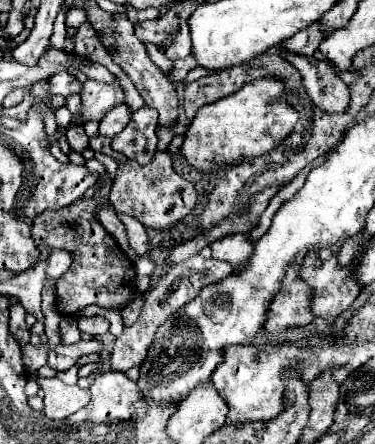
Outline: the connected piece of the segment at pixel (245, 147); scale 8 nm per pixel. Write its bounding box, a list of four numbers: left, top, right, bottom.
[181,79,299,173]

